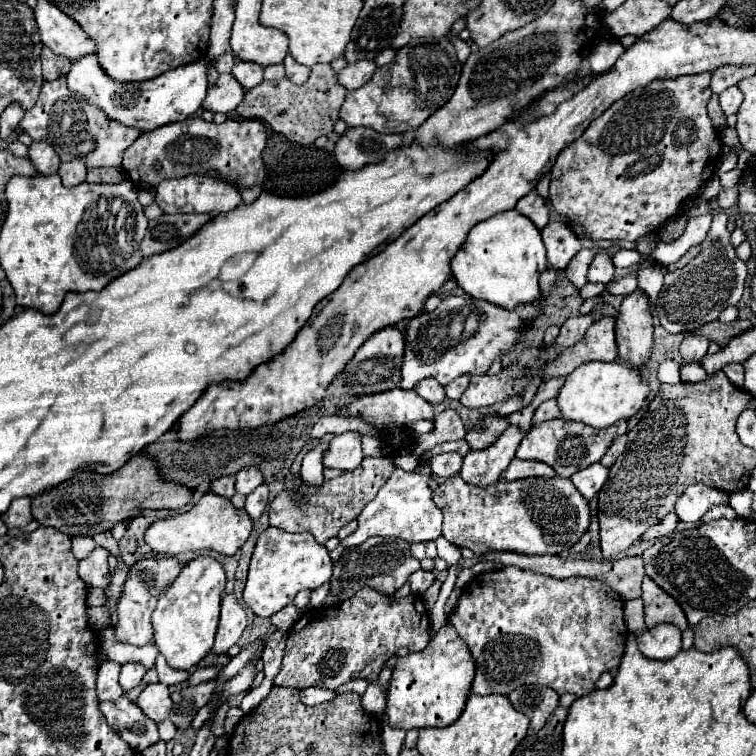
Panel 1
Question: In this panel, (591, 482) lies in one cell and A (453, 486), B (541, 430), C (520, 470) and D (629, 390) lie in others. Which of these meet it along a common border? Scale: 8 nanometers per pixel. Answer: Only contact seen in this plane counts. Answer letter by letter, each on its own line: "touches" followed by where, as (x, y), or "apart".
A: touches (578, 489)
B: touches (584, 468)
C: apart
D: apart

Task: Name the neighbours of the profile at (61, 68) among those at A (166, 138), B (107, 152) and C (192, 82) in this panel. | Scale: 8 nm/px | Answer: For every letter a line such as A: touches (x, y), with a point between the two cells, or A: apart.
A: apart
B: touches (54, 79)
C: touches (69, 70)

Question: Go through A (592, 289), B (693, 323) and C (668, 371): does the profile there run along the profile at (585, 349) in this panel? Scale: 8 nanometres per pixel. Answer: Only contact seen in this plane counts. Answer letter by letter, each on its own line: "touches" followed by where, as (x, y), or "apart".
A: apart
B: apart
C: apart

